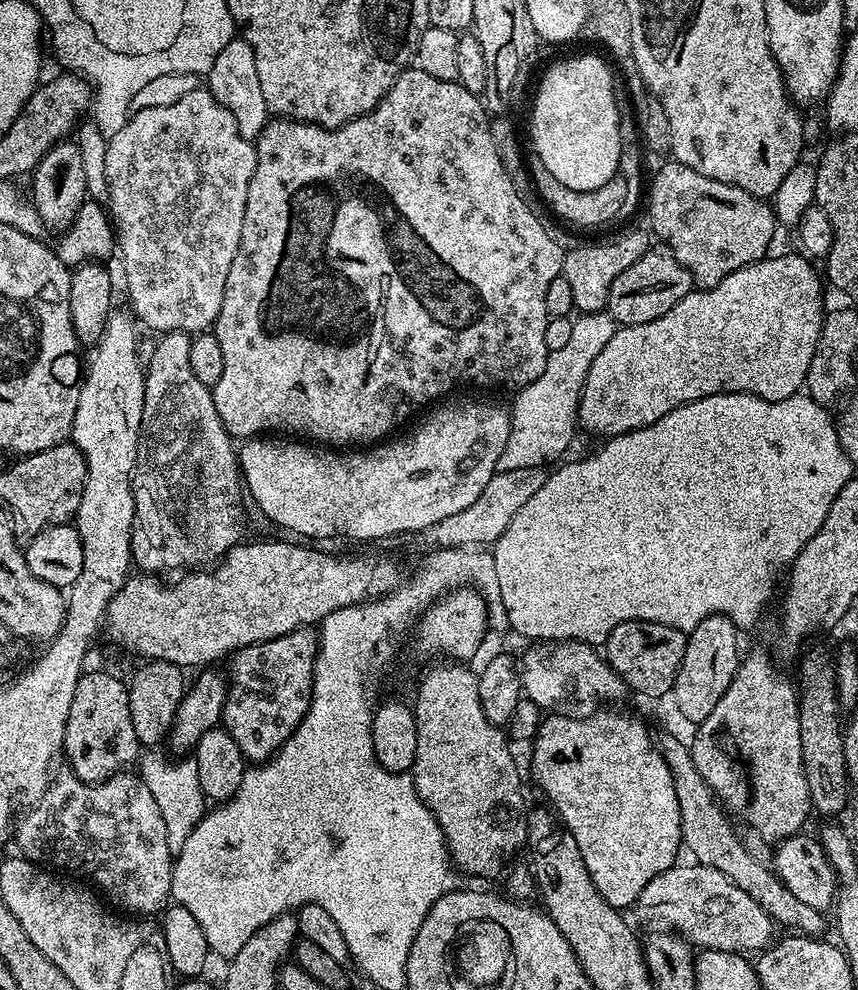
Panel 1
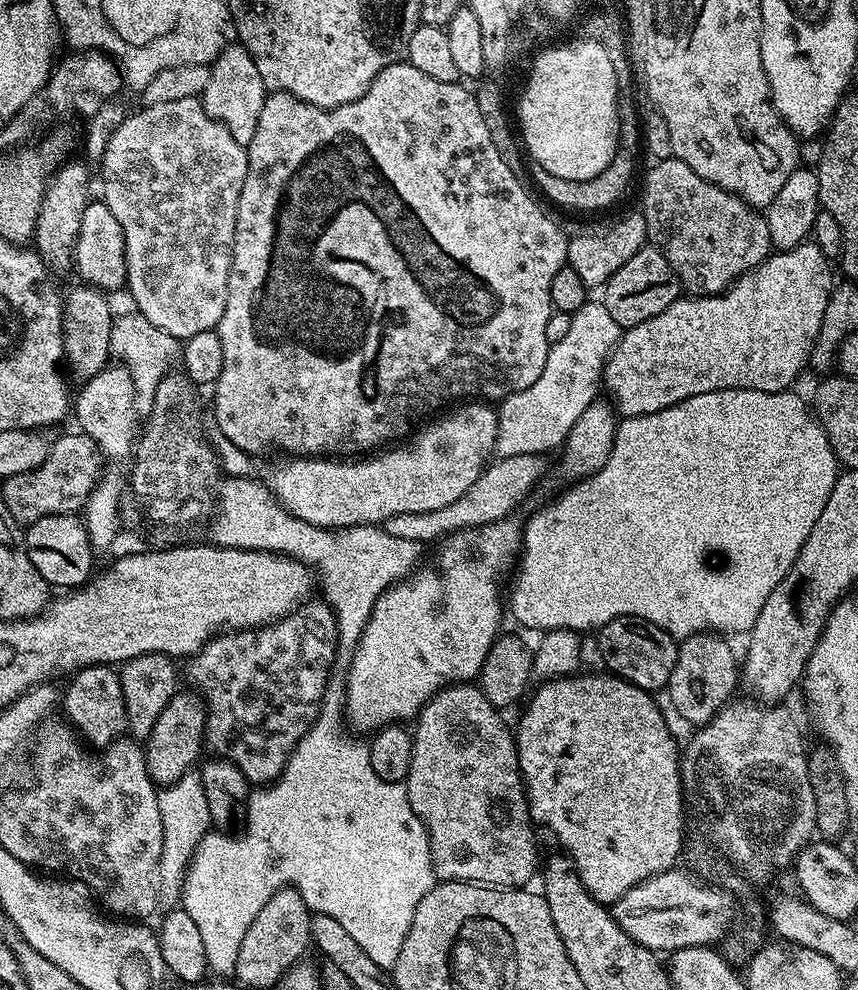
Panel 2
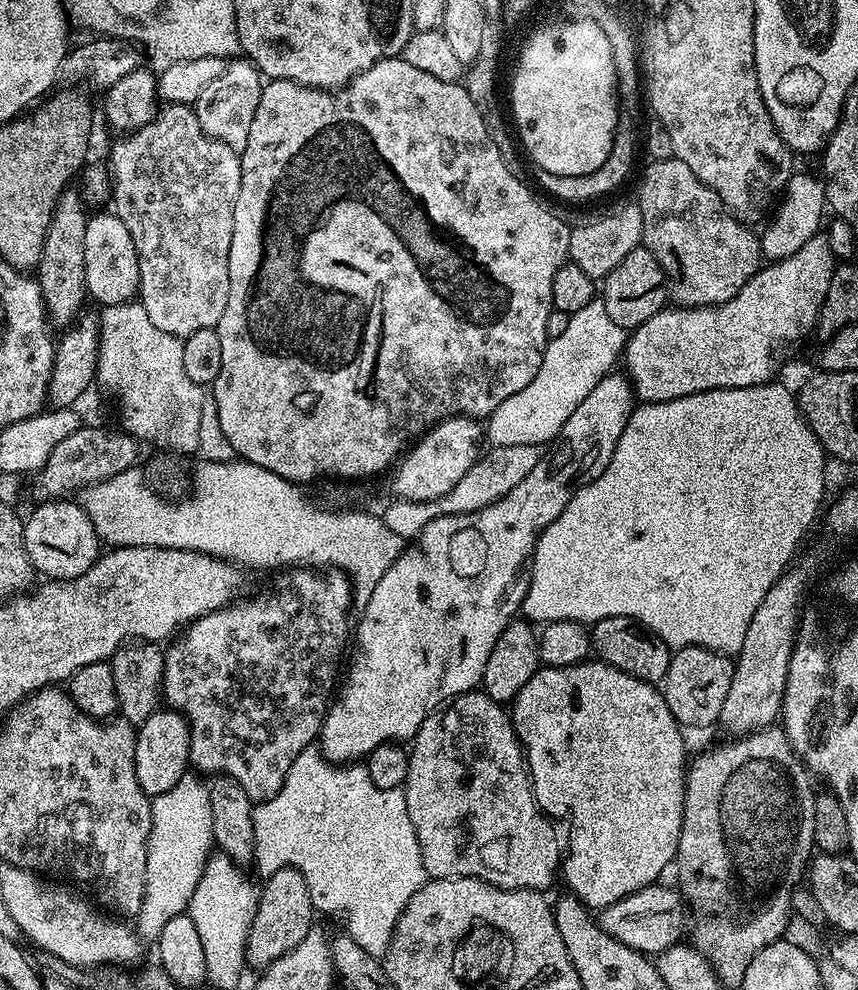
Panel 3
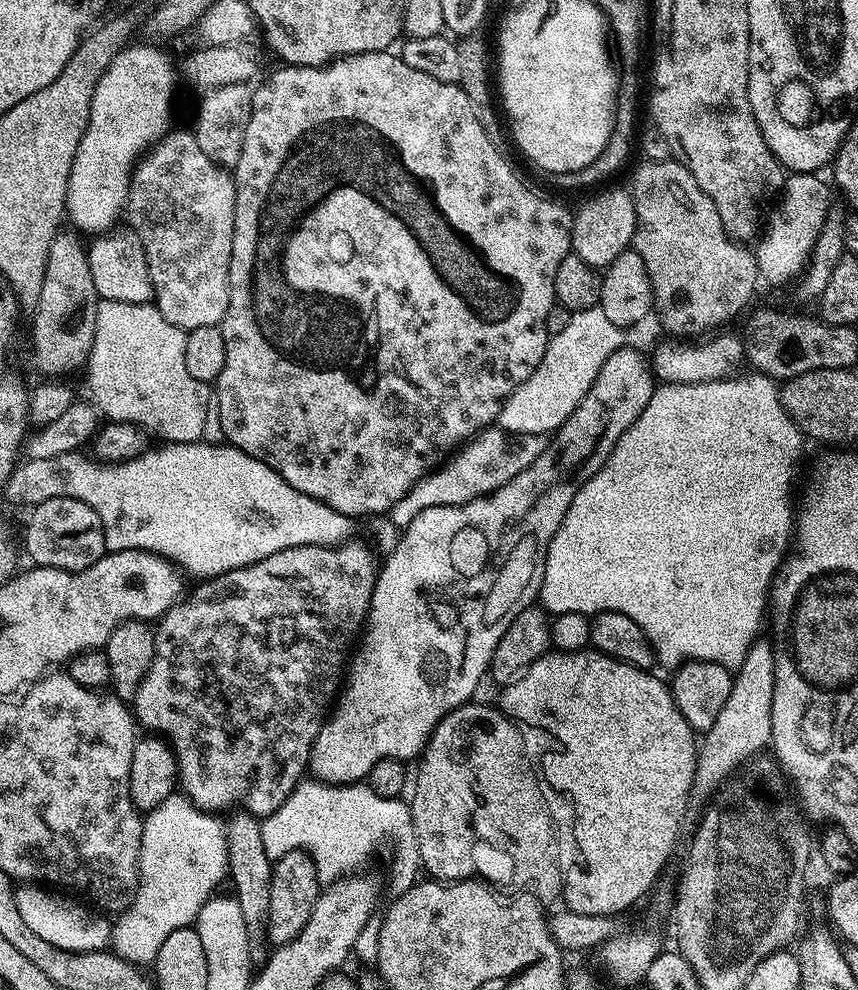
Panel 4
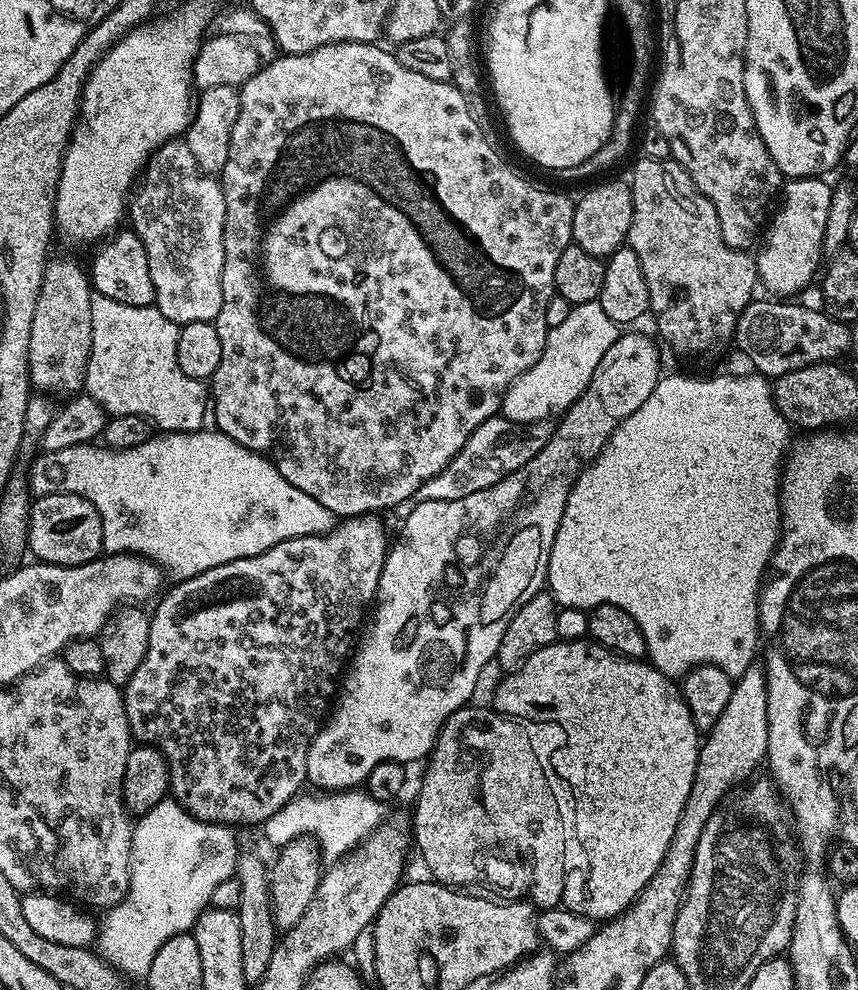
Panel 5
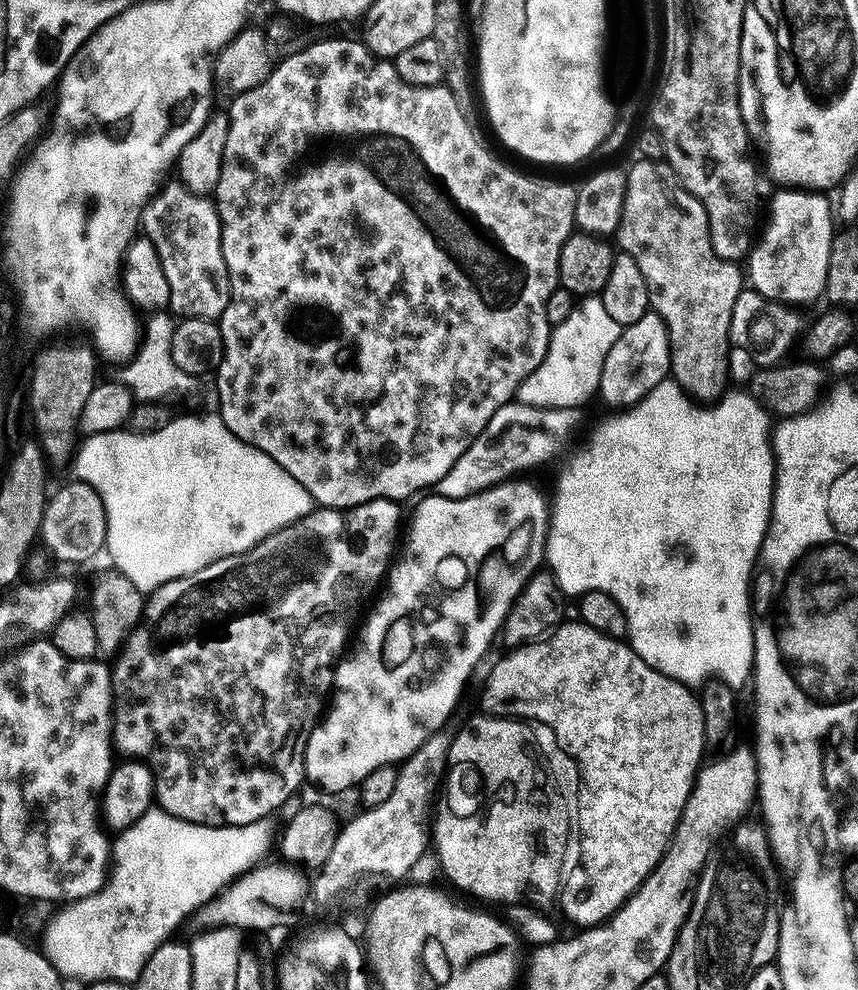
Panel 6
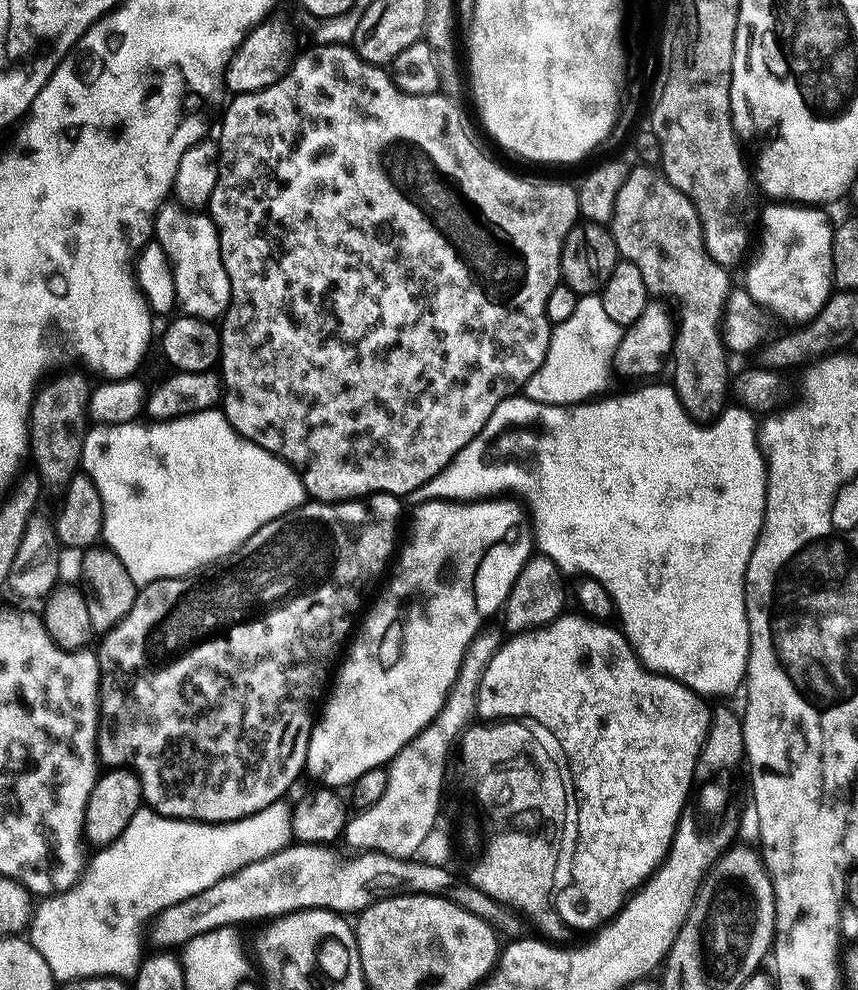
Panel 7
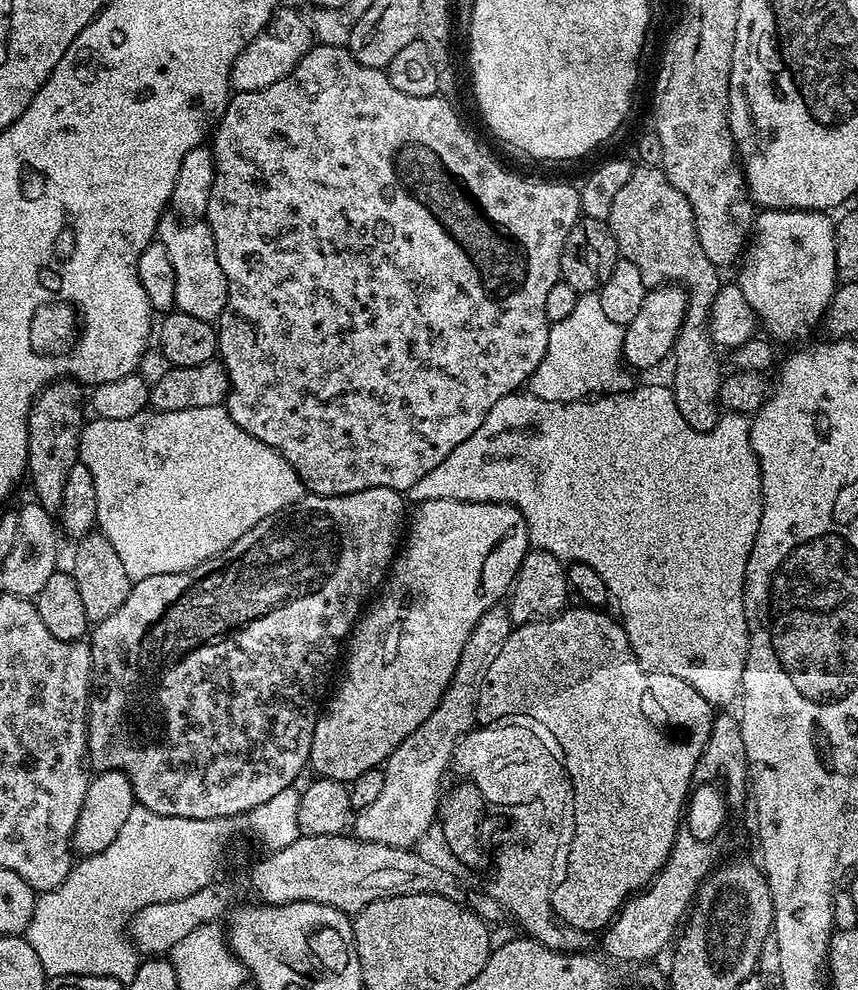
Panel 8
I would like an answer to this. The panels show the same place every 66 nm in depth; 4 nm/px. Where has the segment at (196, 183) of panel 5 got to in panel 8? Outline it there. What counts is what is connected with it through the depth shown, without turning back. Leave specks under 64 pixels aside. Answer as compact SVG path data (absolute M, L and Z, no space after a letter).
M165 214L160 218L158 240L166 246L166 254L170 254L174 266L175 307L186 314L194 314L194 318L215 321L226 306L228 279L222 274L222 266L218 266L214 238L207 223L203 219L185 222L175 214Z

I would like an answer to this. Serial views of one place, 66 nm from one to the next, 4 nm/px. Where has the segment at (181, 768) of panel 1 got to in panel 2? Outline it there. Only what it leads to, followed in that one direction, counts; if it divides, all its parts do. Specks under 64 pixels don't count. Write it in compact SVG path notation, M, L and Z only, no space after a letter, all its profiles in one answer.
M199 771L187 772L178 782L165 784L157 791L158 810L162 814L162 854L158 869L158 891L165 901L179 901L184 887L184 874L192 861L198 842L210 831L210 806L206 806L206 790L202 790Z

